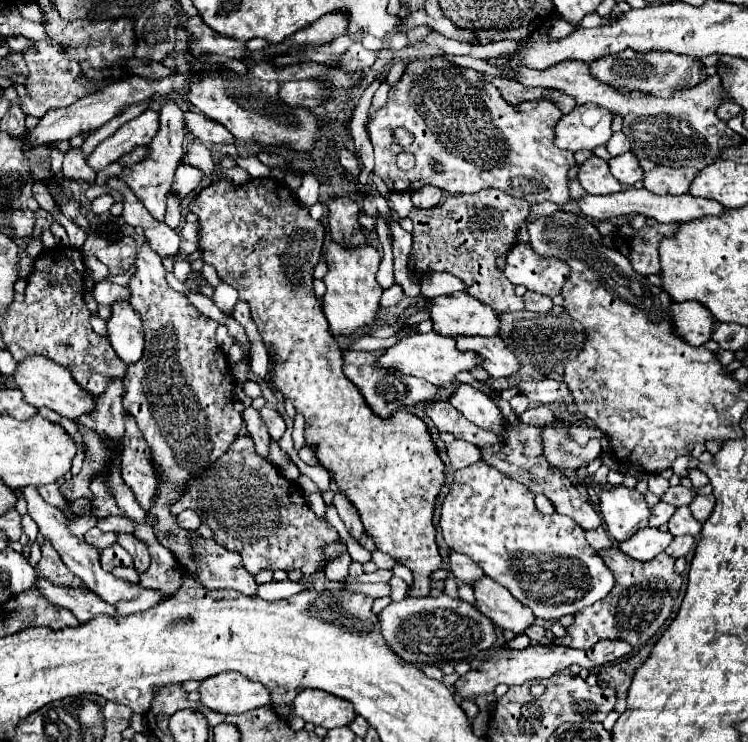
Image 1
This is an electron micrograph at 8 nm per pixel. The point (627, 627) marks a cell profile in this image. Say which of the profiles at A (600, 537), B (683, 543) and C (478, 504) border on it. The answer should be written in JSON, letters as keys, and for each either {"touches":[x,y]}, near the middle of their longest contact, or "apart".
{"A":{"touches":[608,548]},"B":{"touches":[670,555]},"C":{"touches":[609,591]}}

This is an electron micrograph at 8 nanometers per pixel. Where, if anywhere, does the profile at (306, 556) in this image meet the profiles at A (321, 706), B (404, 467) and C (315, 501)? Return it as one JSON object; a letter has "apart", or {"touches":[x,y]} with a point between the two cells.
{"A":"apart","B":"apart","C":{"touches":[312,509]}}

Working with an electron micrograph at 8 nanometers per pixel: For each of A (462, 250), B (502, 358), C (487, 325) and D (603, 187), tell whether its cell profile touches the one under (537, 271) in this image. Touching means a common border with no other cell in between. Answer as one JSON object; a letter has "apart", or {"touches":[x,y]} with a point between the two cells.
{"A":{"touches":[507,279]},"B":"apart","C":"apart","D":"apart"}

